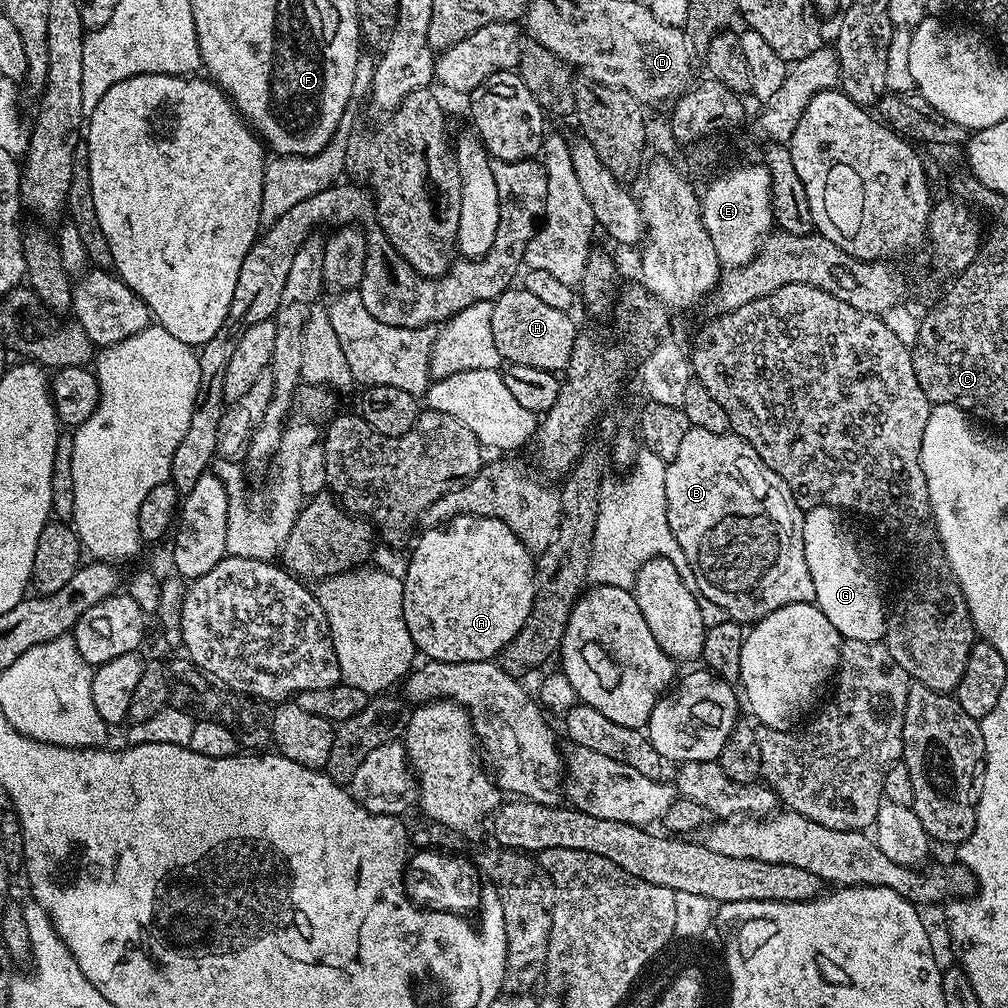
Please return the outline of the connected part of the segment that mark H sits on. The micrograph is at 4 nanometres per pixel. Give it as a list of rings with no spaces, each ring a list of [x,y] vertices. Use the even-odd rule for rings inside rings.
[[[522,286],[508,288],[497,300],[492,301],[492,317],[490,326],[494,330],[494,346],[498,346],[498,354],[501,361],[509,364],[521,364],[522,366],[534,366],[538,370],[546,370],[553,374],[563,373],[570,362],[571,350],[578,333],[578,325],[571,320],[571,315],[562,310],[554,310],[554,306],[546,306],[530,290]]]

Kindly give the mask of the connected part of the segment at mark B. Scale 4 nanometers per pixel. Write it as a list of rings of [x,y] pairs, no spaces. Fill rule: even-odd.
[[[689,427],[678,454],[666,464],[666,514],[668,525],[690,562],[695,583],[704,584],[703,599],[739,622],[755,622],[774,610],[791,604],[810,604],[815,601],[814,578],[806,566],[804,549],[804,512],[786,482],[770,466],[758,458],[758,454],[741,436],[712,434]],[[736,516],[774,516],[778,526],[792,528],[768,528],[780,536],[780,544],[768,544],[768,562],[762,570],[754,568],[756,580],[748,580],[748,550],[758,552],[758,542],[746,540],[742,546],[730,546],[714,542],[708,552],[704,544],[710,534],[686,534],[694,530],[674,530],[674,524],[726,524]]]

